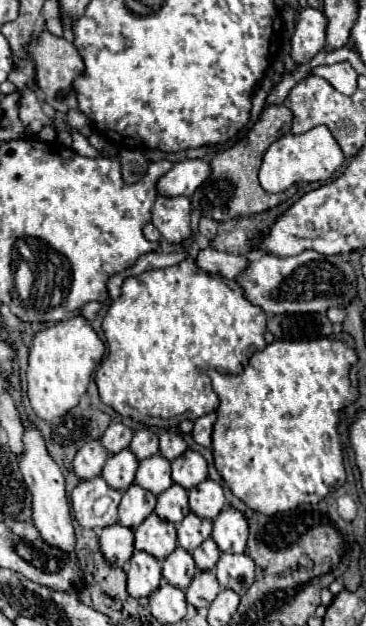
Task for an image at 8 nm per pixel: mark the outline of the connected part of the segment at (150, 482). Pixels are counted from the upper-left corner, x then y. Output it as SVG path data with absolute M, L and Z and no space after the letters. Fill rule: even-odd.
M163 455L147 457L147 459L139 461L139 469L137 469L135 481L143 489L151 491L153 495L159 495L159 493L163 493L165 489L169 489L173 485L171 463L167 459L163 459Z

